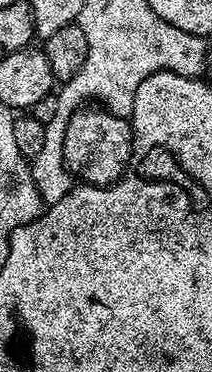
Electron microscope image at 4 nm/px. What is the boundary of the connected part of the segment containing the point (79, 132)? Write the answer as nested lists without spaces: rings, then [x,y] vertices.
[[[82,108],[71,116],[63,136],[65,169],[86,186],[111,186],[118,182],[133,154],[133,128],[126,119],[104,108]]]

